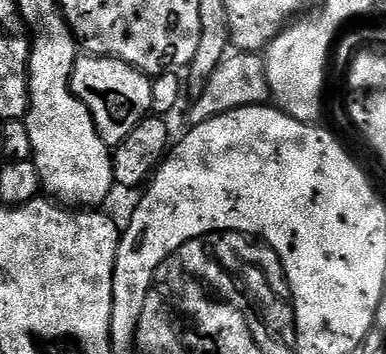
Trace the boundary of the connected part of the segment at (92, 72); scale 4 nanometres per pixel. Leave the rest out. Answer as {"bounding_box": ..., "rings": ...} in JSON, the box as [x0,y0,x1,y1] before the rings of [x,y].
{"bounding_box":[71,56,153,147],"rings":[[[77,56],[71,82],[72,93],[90,111],[98,135],[110,147],[121,145],[130,131],[153,112],[153,82],[148,74],[117,57]]]}

